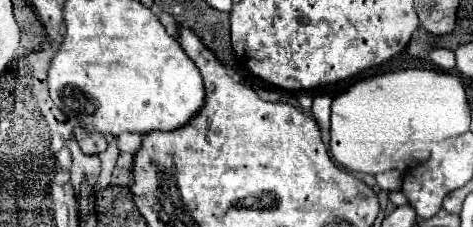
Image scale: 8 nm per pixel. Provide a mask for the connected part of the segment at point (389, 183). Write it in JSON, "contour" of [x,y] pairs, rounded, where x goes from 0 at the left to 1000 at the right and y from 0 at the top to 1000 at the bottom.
{"contour":[[[814,753],[814,762],[797,762],[793,771],[797,815],[814,841],[835,841],[848,824],[848,762],[844,753]]]}

